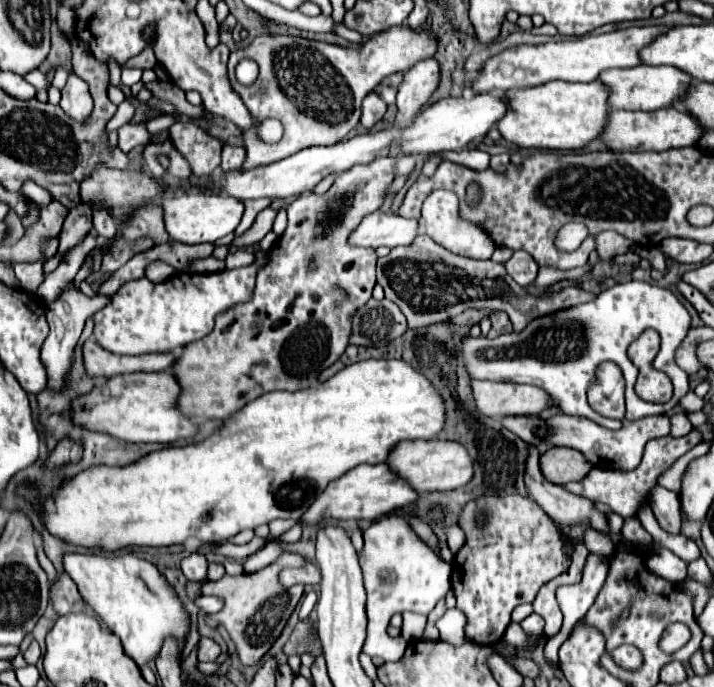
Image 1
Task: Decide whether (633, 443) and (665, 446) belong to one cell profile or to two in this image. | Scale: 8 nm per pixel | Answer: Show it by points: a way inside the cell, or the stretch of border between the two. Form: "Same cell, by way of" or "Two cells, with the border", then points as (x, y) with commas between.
Two cells, with the border (593, 466), (602, 469), (631, 471), (641, 463), (644, 447), (648, 441), (671, 434)

